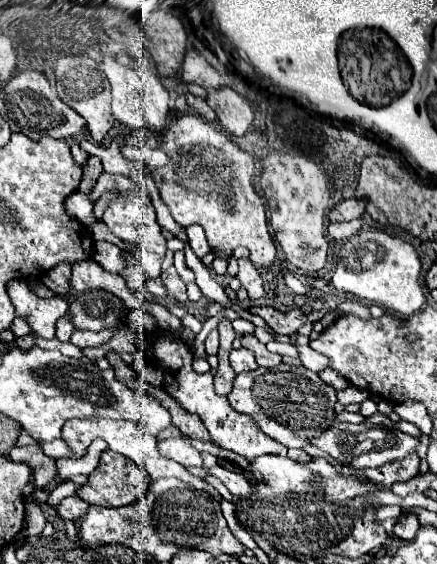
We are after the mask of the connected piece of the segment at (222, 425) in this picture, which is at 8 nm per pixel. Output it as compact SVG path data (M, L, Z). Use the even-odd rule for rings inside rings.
M163 332L157 336L157 340L153 342L153 354L165 374L165 392L179 402L181 408L185 408L191 414L197 414L203 422L203 426L207 428L207 432L211 434L211 440L215 446L235 452L239 456L245 458L255 458L255 456L263 456L263 454L277 454L277 456L287 456L295 462L309 462L309 456L303 450L293 450L293 448L285 448L283 444L271 440L267 434L261 432L261 428L257 428L257 422L253 422L247 414L237 412L229 406L229 400L225 396L219 396L213 388L213 374L199 374L191 368L191 348L177 338L177 334L173 332Z

